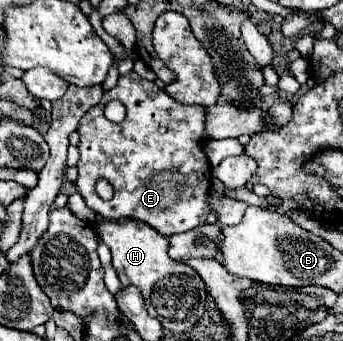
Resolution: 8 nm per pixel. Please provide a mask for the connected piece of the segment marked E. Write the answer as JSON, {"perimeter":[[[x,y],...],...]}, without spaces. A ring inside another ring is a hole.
{"perimeter":[[[129,72],[127,76],[121,76],[117,86],[105,92],[99,104],[93,106],[81,118],[77,134],[81,138],[79,142],[81,158],[77,162],[79,176],[75,184],[93,212],[101,214],[107,220],[121,220],[121,218],[141,220],[167,238],[173,234],[187,232],[199,224],[205,224],[209,216],[209,188],[211,188],[211,164],[203,150],[205,142],[209,140],[205,134],[205,106],[185,106],[173,100],[153,82],[139,78],[135,72]],[[111,100],[119,100],[127,108],[127,116],[121,124],[113,124],[103,116],[103,110]],[[99,178],[107,178],[115,190],[109,202],[101,200],[95,194],[95,182]]]}

